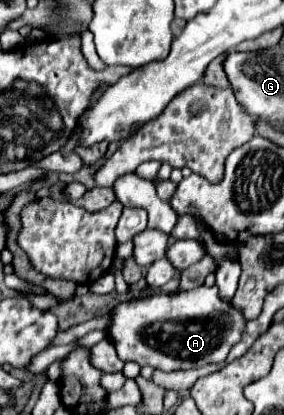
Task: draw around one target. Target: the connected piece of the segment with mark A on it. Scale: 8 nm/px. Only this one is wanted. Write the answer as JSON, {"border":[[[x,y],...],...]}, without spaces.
{"border":[[[203,283],[195,289],[177,291],[173,295],[153,295],[119,303],[113,309],[107,333],[123,361],[137,361],[141,367],[151,365],[161,371],[179,371],[223,363],[231,347],[241,341],[245,327],[247,319],[243,311],[231,301],[223,301],[217,285],[207,287]]]}

